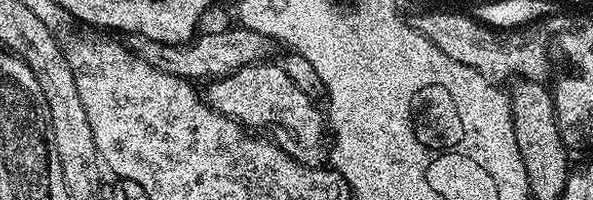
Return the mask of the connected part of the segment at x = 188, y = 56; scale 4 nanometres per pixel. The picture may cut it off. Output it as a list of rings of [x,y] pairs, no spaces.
[[[231,28],[227,32],[211,32],[200,34],[179,44],[163,44],[150,38],[134,37],[131,42],[133,53],[138,54],[151,68],[159,68],[159,72],[167,72],[167,76],[179,76],[190,80],[205,78],[226,78],[228,74],[239,72],[239,68],[256,66],[262,61],[266,43],[259,32],[251,32],[244,28]]]

